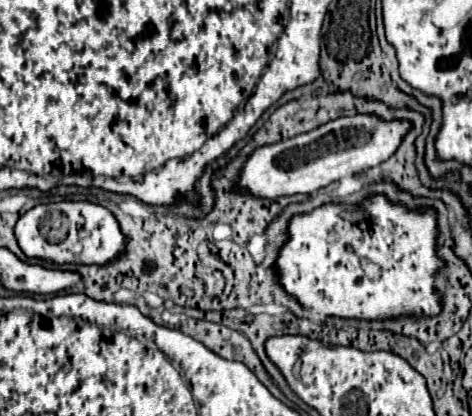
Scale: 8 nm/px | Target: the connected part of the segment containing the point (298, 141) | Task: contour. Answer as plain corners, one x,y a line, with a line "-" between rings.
374,115
340,117
336,121
328,121
314,131
256,149
242,169
240,187
264,199
314,193
332,181
352,177
386,161
398,149
398,143
408,129
408,121
382,121

